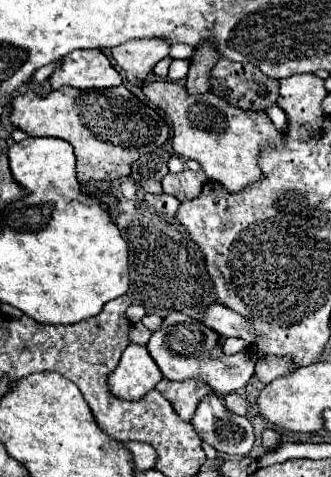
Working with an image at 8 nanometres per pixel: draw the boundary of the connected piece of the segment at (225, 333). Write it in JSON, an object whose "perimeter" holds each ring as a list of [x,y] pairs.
{"perimeter":[[[213,304],[203,312],[203,324],[215,330],[221,338],[237,336],[243,338],[247,346],[251,346],[257,340],[257,334],[253,334],[253,326],[249,326],[249,320],[245,320],[241,314],[229,310],[223,304]]]}

